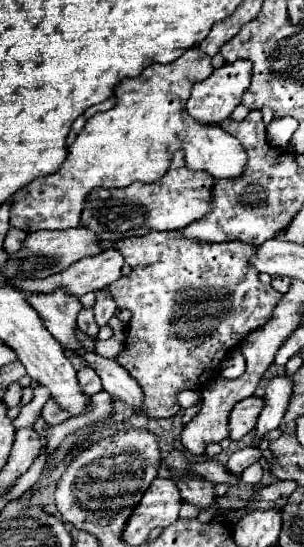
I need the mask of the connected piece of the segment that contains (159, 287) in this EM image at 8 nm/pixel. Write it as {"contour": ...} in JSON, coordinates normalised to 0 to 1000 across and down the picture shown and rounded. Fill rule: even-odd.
{"contour":[[[490,424],[484,431],[451,431],[444,439],[391,439],[372,450],[438,490],[418,508],[391,508],[359,523],[385,559],[418,563],[438,574],[418,592],[411,636],[391,644],[385,662],[470,709],[470,757],[549,764],[595,750],[576,720],[589,713],[661,713],[688,691],[720,687],[727,658],[753,647],[747,640],[766,640],[819,607],[878,592],[931,537],[898,523],[865,523],[852,516],[845,490],[819,483],[839,464],[839,450],[780,439],[688,446],[595,435],[589,424]]]}

